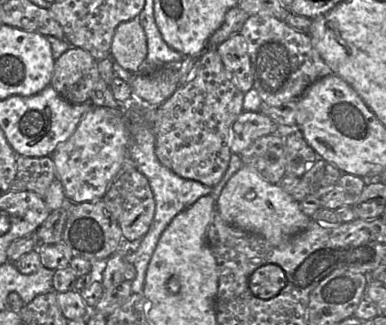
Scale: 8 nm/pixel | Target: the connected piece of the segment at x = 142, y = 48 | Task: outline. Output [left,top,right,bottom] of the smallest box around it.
[110,19,147,73]

